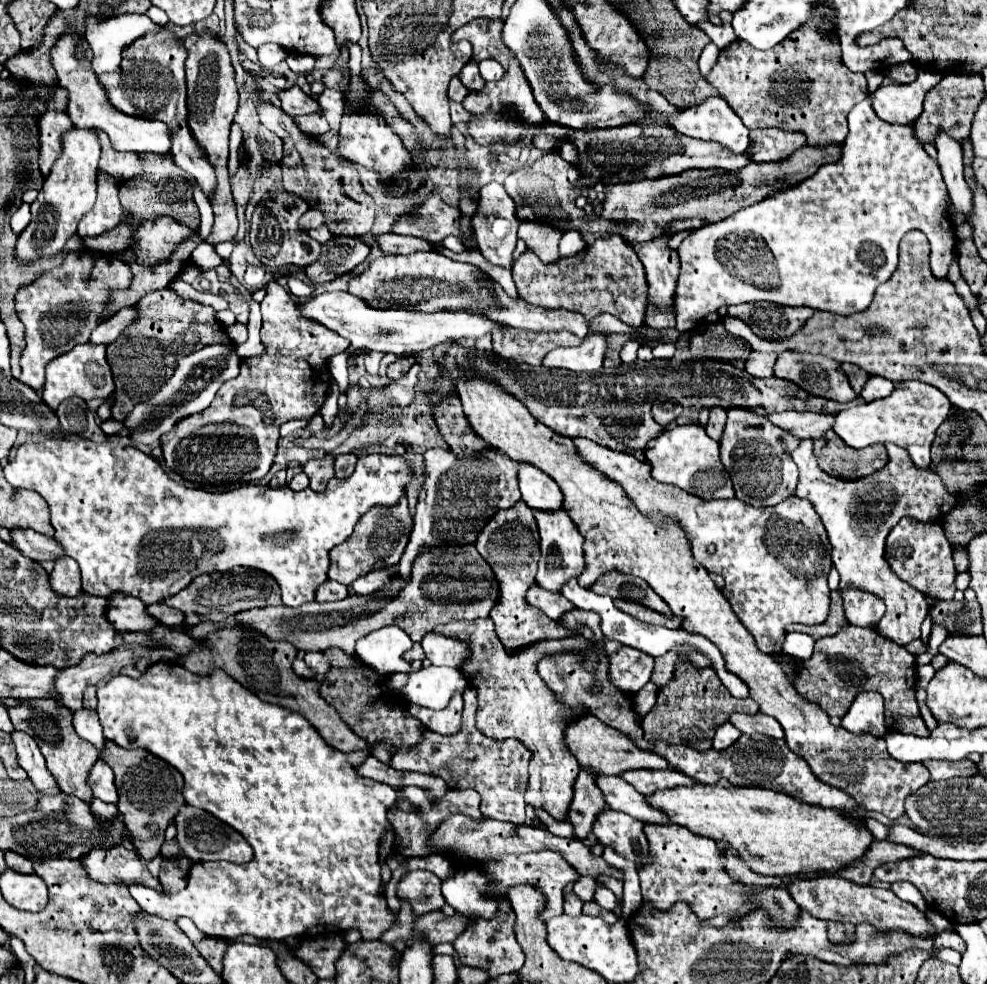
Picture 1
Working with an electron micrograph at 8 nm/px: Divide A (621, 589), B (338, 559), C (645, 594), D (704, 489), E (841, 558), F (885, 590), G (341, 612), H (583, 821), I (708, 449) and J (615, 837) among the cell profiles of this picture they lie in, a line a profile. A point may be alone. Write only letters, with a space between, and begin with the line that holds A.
A C
B
D I
E F
G
H
J

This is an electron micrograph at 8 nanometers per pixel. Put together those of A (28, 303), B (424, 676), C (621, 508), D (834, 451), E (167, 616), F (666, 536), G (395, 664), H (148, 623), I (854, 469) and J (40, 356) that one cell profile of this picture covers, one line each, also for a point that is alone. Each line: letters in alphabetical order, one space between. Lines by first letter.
A J
B
C F
D I
E
G
H

